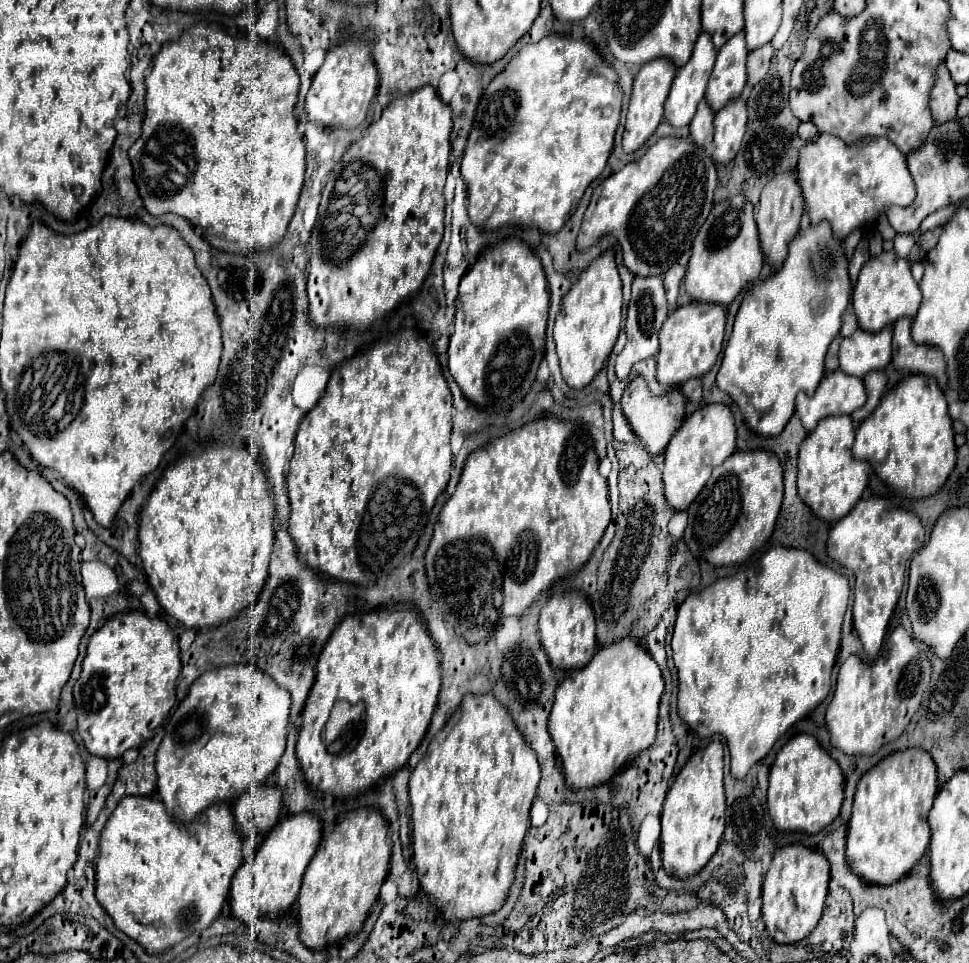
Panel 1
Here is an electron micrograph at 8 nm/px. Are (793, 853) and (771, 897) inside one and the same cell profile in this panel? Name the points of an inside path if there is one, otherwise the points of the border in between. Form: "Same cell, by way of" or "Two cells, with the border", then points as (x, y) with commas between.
Same cell, by way of (779, 861)

